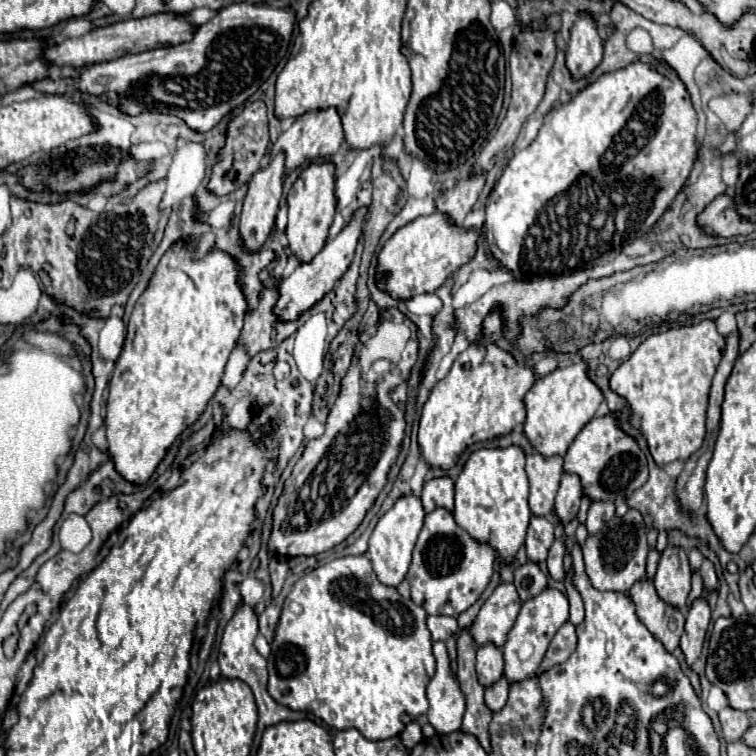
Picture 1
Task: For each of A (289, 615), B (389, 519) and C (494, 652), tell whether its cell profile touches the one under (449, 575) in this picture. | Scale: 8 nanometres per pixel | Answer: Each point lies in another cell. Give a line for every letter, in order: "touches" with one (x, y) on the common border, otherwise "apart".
A: touches (419, 606)
B: touches (415, 545)
C: apart

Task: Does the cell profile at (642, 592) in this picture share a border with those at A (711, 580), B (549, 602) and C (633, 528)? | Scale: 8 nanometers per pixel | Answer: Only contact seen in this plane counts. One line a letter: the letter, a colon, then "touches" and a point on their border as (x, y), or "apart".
A: apart
B: apart
C: touches (635, 583)

